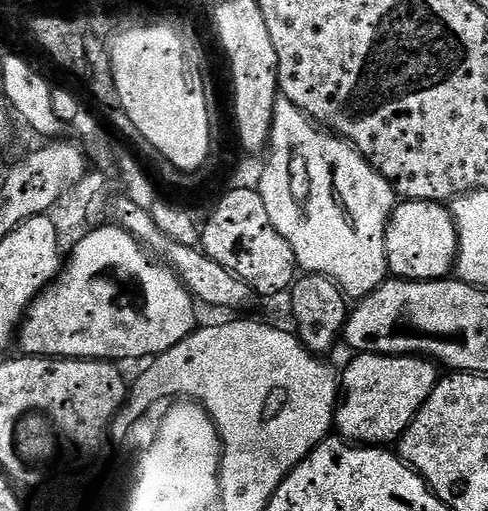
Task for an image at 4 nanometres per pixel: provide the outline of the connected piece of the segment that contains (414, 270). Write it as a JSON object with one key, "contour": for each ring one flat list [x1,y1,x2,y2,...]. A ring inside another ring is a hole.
{"contour":[[419,199,395,206,386,226,386,265,391,276,400,279,444,279,455,270,458,257,458,227,449,206]]}

